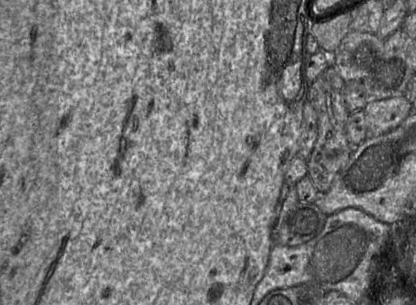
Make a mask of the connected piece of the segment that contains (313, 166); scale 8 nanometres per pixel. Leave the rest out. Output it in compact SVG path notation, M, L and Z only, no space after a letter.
M330 65L318 78L310 83L306 100L315 109L318 117L318 136L313 150L307 161L309 178L314 187L322 193L329 190L336 174L347 164L353 148L346 135L346 124L350 112L348 111L344 97L345 81L340 77L333 65Z

